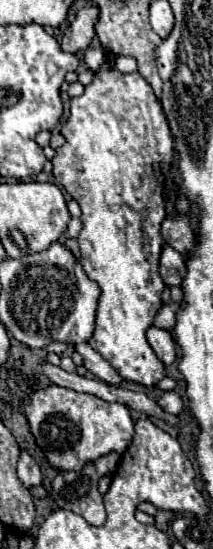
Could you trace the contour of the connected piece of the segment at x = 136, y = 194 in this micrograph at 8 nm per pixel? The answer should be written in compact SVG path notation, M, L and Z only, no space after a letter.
M106 50L102 66L94 72L92 82L84 86L84 94L72 98L70 116L62 128L66 144L58 148L56 156L52 158L52 174L58 184L74 200L78 200L82 208L80 220L84 228L78 236L82 254L80 264L84 272L102 288L96 310L96 330L90 338L90 346L100 352L124 380L154 386L164 378L164 364L150 348L146 340L146 330L152 326L154 314L162 306L160 294L164 290L164 282L158 274L158 260L164 246L164 240L160 236L160 224L166 218L166 206L162 186L160 180L154 176L152 164L158 162L168 168L172 162L174 142L154 90L148 86L140 72L120 74L114 68L114 60L116 54Z

